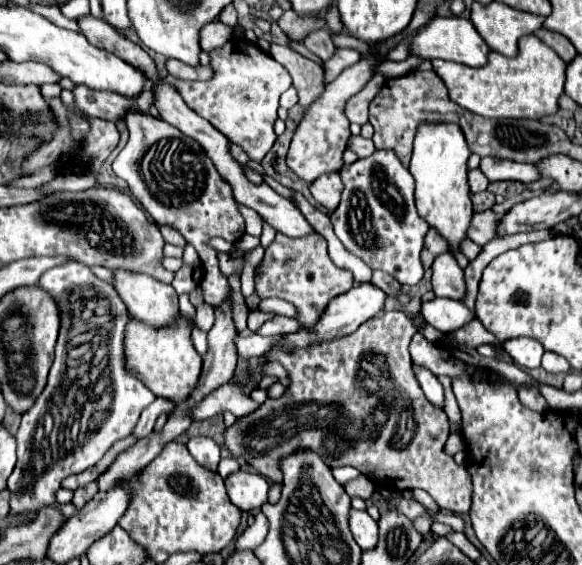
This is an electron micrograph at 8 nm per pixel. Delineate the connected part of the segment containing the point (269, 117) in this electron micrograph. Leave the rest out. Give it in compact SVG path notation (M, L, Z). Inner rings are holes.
M230 39L224 47L210 51L210 63L214 67L210 81L172 83L172 87L192 111L208 119L232 143L240 145L252 161L260 163L276 141L274 121L278 117L278 99L292 85L292 79L278 61L246 39Z

